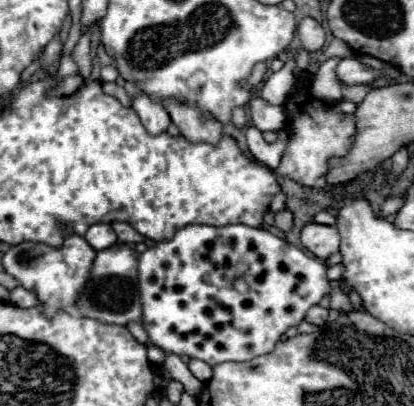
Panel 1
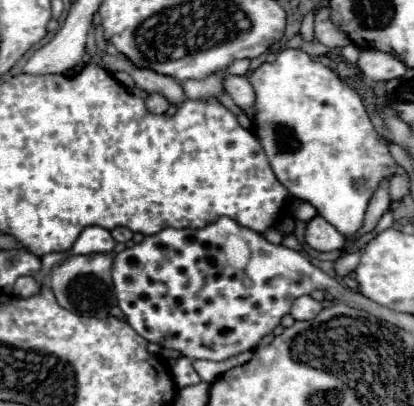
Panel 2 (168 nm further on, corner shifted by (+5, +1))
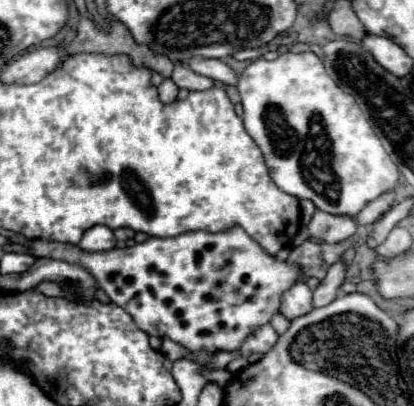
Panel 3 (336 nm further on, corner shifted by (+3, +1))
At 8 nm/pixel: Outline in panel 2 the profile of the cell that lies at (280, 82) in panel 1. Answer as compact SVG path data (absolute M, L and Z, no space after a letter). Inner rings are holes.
M316 9L310 11L302 21L302 29L300 29L299 33L304 41L314 41L314 13L316 13Z

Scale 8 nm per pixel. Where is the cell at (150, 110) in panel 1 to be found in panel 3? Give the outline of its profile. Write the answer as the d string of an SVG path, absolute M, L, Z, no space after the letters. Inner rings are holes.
M164 79L162 85L158 87L158 93L160 93L162 103L172 103L178 97L178 87L174 85L172 79Z

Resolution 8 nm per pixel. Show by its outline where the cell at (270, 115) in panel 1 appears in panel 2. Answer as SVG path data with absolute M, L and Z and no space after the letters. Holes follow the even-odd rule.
M226 77L224 79L226 93L234 99L234 103L248 115L254 117L256 113L256 93L246 77Z

